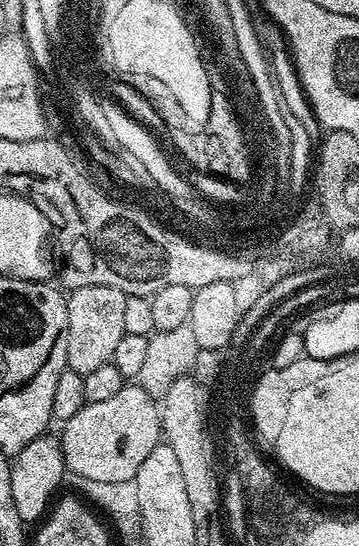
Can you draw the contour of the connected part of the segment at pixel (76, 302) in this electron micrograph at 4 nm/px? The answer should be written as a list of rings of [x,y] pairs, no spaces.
[[[111,286],[79,287],[68,294],[67,307],[67,359],[66,366],[76,373],[86,374],[110,364],[119,339],[126,333],[123,327],[123,307],[127,297],[123,291]]]

